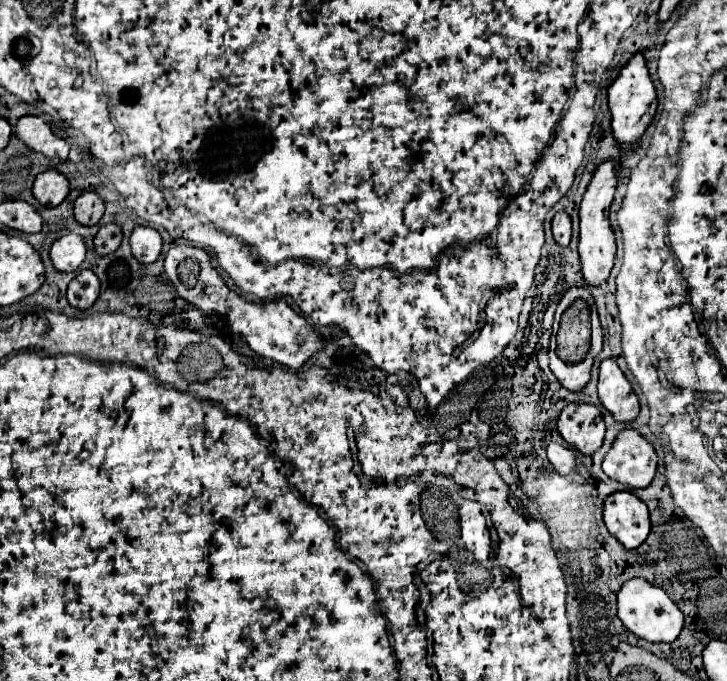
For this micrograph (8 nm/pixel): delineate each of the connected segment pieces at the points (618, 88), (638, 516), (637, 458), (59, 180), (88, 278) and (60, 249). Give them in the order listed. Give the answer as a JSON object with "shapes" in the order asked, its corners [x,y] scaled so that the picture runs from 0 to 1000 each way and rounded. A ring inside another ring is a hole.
{"shapes":[[[[872,79],[864,94],[856,100],[853,112],[845,117],[845,123],[836,129],[836,147],[839,147],[839,167],[842,167],[842,194],[847,209],[858,217],[867,220],[883,200],[883,194],[889,191],[889,185],[894,182],[902,156],[905,156],[905,144],[902,144],[902,129],[900,120],[891,109],[891,97],[889,97],[889,85],[883,79]]],[[[864,720],[845,722],[834,731],[831,767],[836,781],[864,808],[878,805],[894,781],[894,758],[889,740]]],[[[872,628],[856,631],[836,667],[831,670],[828,690],[847,708],[889,717],[902,696],[905,670],[900,655]]],[[[63,250],[50,258],[47,288],[61,302],[80,302],[94,288],[94,261],[80,250]]],[[[113,396],[96,417],[94,417],[94,443],[102,452],[118,455],[124,452],[138,432],[138,411],[127,396]]],[[[91,344],[72,358],[69,379],[72,379],[72,388],[77,396],[102,399],[116,385],[118,367],[121,364],[110,344]]]]}

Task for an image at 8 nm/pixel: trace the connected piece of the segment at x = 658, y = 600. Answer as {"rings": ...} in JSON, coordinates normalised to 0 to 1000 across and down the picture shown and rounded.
{"rings":[[[869,849],[858,855],[850,869],[850,907],[867,928],[891,943],[927,943],[941,919],[941,902],[935,893],[908,860],[894,858],[889,849]]]}

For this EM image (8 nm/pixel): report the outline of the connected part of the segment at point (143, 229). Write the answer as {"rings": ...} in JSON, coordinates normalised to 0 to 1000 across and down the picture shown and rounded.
{"rings":[[[187,332],[179,347],[179,361],[182,361],[182,373],[190,385],[206,388],[223,370],[223,347],[217,344],[217,338],[212,338],[206,332]]]}

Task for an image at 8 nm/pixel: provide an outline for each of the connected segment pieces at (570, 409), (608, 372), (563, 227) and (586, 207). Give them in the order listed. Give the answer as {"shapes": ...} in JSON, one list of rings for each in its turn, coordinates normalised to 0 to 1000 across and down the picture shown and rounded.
{"shapes":[[[[787,590],[768,611],[768,634],[795,664],[814,670],[831,646],[831,614],[817,593]]],[[[834,526],[825,535],[823,581],[834,602],[839,602],[842,611],[853,620],[869,620],[880,605],[878,581],[842,526]]],[[[765,311],[762,323],[759,323],[759,344],[762,344],[762,352],[770,361],[781,361],[784,358],[787,326],[784,326],[784,317],[779,311]]],[[[831,235],[817,250],[814,264],[812,264],[806,285],[801,291],[801,300],[798,300],[798,358],[795,358],[795,367],[798,367],[798,382],[801,382],[801,399],[803,399],[806,417],[812,417],[812,420],[831,417],[839,405],[842,391],[845,391],[847,349],[845,349],[845,338],[836,323],[836,311],[839,311],[839,300],[845,294],[847,267],[850,267],[850,261],[847,261],[845,235]]]]}

